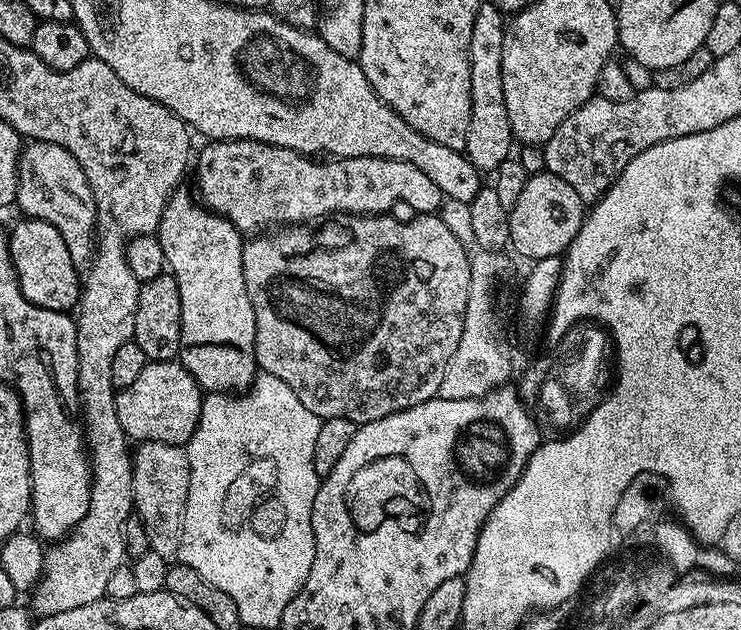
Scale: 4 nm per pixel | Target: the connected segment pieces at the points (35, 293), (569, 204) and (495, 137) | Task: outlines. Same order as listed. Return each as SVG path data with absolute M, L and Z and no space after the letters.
M20 218L8 237L10 258L14 262L14 270L18 278L18 286L22 294L34 306L42 306L46 310L71 313L77 307L82 291L82 276L77 265L70 258L70 250L66 250L66 242L62 242L62 234L50 226L50 222Z
M547 170L540 172L538 175L529 176L526 187L522 190L521 197L515 202L514 207L509 209L509 220L511 222L509 245L518 255L528 259L528 262L535 262L554 256L561 257L567 252L574 238L577 237L585 215L585 201L582 200L579 194L575 193L565 179Z
M490 2L481 3L478 14L474 14L474 30L470 34L470 131L466 133L463 153L482 174L495 173L496 168L513 155L514 137L510 130L510 114L506 114L506 94L502 94L502 38L505 27L505 13L498 11Z

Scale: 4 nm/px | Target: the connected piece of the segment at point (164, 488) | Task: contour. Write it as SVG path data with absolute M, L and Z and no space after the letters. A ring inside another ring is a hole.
M143 441L135 449L132 461L132 503L135 515L146 530L150 551L163 560L175 561L182 546L182 526L186 498L190 490L188 453L179 444Z

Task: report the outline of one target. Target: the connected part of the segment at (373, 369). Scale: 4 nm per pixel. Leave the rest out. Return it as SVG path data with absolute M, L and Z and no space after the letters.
M340 214L335 218L325 219L319 226L313 227L316 228L313 232L308 226L292 226L287 230L277 231L280 232L277 236L253 235L244 245L242 270L256 319L256 367L260 372L274 374L274 378L282 378L282 382L286 382L286 386L290 386L290 390L298 394L302 406L306 406L310 414L319 416L321 421L350 418L350 422L359 426L378 422L378 418L386 418L410 406L437 399L442 377L446 375L446 366L450 366L450 358L454 358L454 350L458 350L458 342L462 339L466 302L470 298L472 281L472 262L467 250L462 242L458 242L458 238L454 238L454 230L450 230L450 226L442 222L439 214L416 214L411 217L413 220L395 220L394 217L392 214Z

